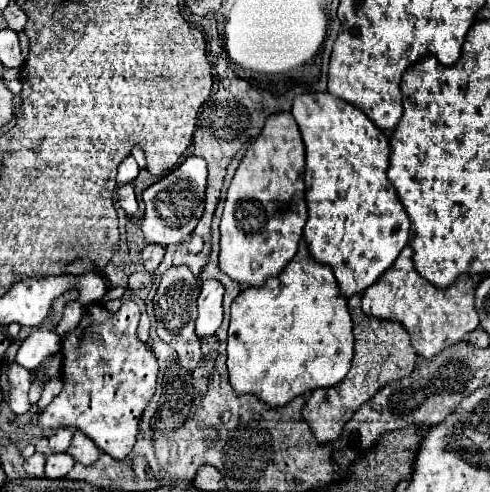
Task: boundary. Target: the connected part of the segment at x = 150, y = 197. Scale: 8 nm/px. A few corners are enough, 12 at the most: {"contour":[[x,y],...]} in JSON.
{"contour":[[187,156],[143,192],[141,232],[175,246],[203,204],[205,162]]}

